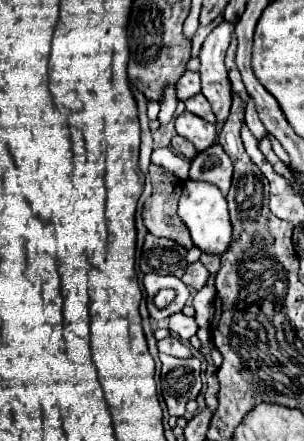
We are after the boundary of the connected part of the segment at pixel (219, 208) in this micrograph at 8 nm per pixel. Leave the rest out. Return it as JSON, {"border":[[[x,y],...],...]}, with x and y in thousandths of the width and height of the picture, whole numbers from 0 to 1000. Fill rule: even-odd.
{"border":[[[615,408],[609,413],[609,426],[602,426],[602,444],[589,454],[582,485],[609,503],[609,512],[622,517],[628,540],[635,540],[635,553],[661,571],[727,580],[734,571],[753,567],[753,558],[766,549],[766,512],[760,512],[760,499],[753,499],[747,454],[740,454],[740,444],[701,417]]]}

